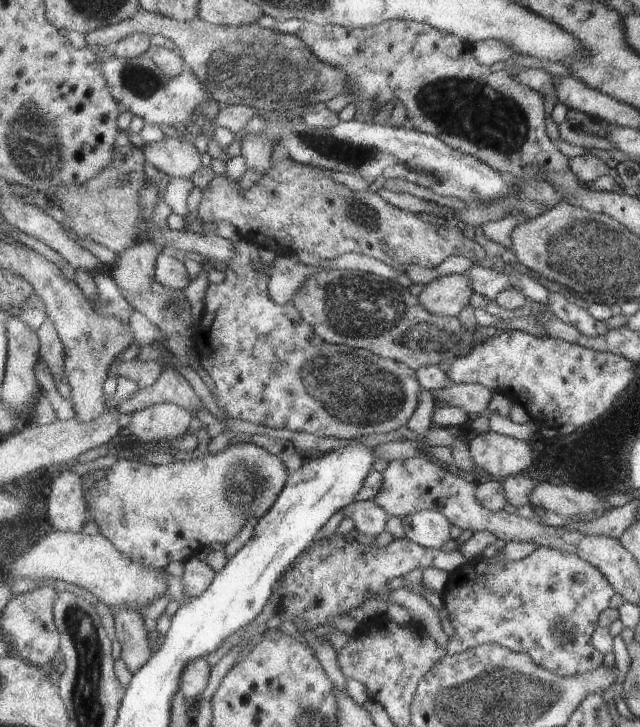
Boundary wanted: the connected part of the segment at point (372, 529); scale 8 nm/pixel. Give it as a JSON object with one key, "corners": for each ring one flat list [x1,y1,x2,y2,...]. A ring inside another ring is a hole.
{"corners":[[357,500,343,510,350,519,354,520,356,530,361,533,378,537,387,532,391,516,382,506,370,500]]}

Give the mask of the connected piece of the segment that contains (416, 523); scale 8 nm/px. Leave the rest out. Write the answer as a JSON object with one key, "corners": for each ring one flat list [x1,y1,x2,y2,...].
{"corners":[[424,510,404,519,409,540,426,548,442,550,444,545,454,540,448,516,436,510]]}

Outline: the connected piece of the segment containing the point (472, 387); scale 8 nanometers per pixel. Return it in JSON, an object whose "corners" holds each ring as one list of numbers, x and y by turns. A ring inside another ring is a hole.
{"corners":[[455,381,450,386,432,390,436,404,439,399,448,406,461,408,471,417,488,413,494,392,481,383,461,384]]}

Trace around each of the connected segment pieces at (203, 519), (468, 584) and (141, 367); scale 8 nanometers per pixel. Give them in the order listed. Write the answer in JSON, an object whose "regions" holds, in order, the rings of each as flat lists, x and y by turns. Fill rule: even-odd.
{"regions":[[[238,440,224,453,210,453,197,459,183,457,170,464,122,459,107,470,106,478,98,480,92,490,85,492,85,500,90,504,87,506,89,516,120,552,148,568,166,570,172,562,186,565,188,560,236,540,249,519,258,518,260,521,274,508,287,488,291,474,280,456,258,444]],[[544,546,526,560,514,564,504,551,498,562,478,557,468,566,450,574,447,587,442,594,444,611,451,615,455,629,447,648,449,654,462,654,484,644,500,644,513,652,530,656,540,668,564,678,596,672,605,665,606,655,592,646,592,636,600,626,603,613,610,608,616,590,595,565,589,564,578,554]],[[119,359,110,366,108,376,123,376,138,383,141,389,154,386,162,374,164,374,164,364,159,361,142,362,142,360,132,360,132,362,122,362]]]}

